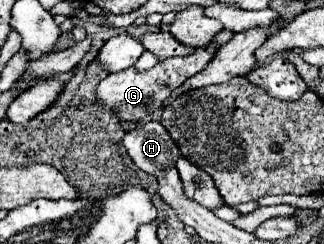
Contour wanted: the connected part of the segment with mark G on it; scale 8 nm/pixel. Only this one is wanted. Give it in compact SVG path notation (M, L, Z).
M209 44L209 48L199 48L193 50L187 56L181 58L169 58L159 62L155 68L139 72L135 68L129 70L121 70L115 74L109 74L99 86L97 86L97 98L99 98L99 106L107 106L111 112L115 112L121 120L137 120L141 116L153 114L159 110L159 106L163 104L163 100L167 100L171 96L171 92L175 88L179 88L187 78L195 76L197 72L205 70L209 60L213 60L213 56L217 54L219 46L217 44Z

